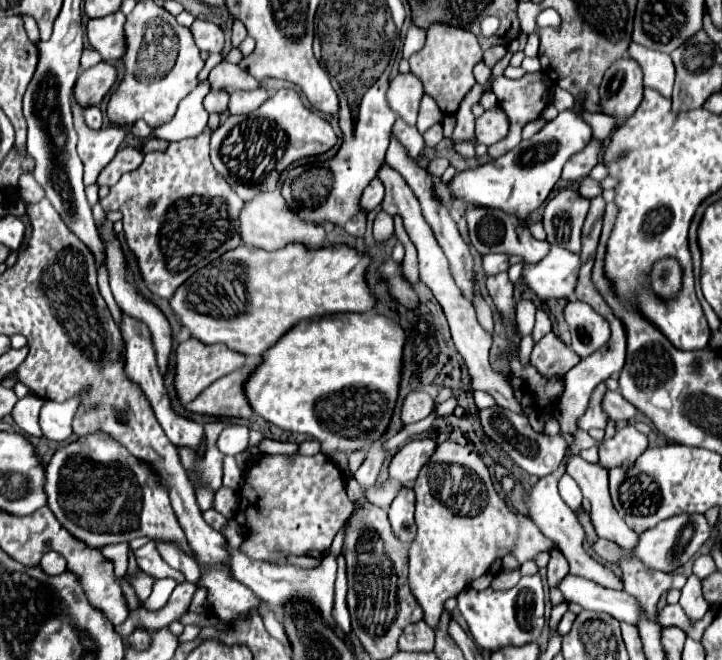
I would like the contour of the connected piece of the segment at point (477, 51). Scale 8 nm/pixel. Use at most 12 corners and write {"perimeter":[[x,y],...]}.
{"perimeter":[[431,24],[409,58],[443,114],[455,114],[483,58],[477,36]]}

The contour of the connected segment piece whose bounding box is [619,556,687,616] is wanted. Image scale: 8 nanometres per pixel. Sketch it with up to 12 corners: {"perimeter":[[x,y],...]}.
{"perimeter":[[635,556],[619,558],[625,592],[655,614],[665,590],[683,588],[687,576],[657,572]]}

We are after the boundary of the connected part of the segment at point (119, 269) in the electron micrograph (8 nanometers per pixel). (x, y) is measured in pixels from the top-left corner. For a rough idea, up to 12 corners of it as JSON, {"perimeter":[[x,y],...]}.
{"perimeter":[[113,224],[99,232],[107,250],[109,284],[127,314],[143,318],[165,372],[171,328],[155,304],[127,282],[125,256]]}

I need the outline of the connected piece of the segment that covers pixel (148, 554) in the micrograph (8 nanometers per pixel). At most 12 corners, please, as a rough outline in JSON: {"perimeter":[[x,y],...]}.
{"perimeter":[[153,542],[137,548],[139,568],[155,580],[177,578],[179,572],[161,560]]}

